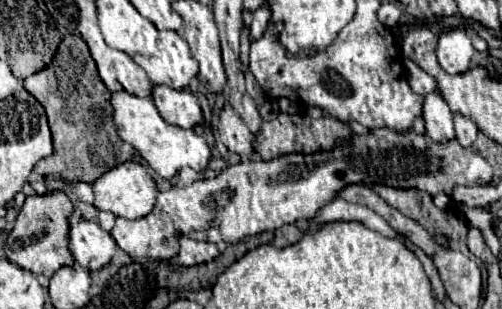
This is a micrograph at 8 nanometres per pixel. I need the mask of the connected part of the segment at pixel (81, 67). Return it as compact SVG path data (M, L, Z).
M79 33L67 35L61 41L53 61L43 71L27 77L23 85L45 107L53 135L53 155L35 165L37 175L61 177L69 183L93 183L105 171L133 157L135 149L125 141L121 155L121 137L113 125L113 109L107 101L107 87L101 81L87 43Z

